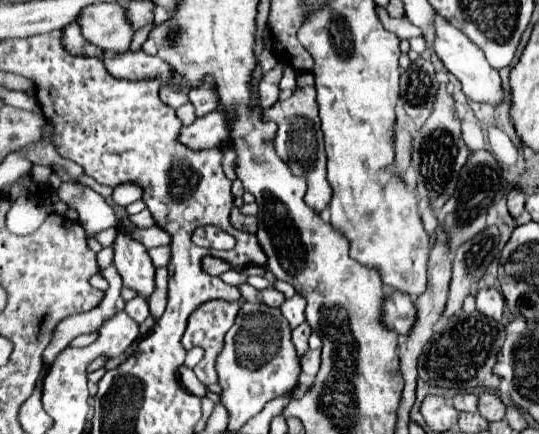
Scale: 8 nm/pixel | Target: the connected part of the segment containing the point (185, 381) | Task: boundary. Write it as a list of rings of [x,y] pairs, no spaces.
[[[181,366],[181,368],[177,370],[177,376],[179,376],[181,384],[183,384],[191,394],[195,394],[195,396],[205,396],[205,390],[207,390],[207,388],[197,380],[197,376],[195,376],[195,372],[193,372],[191,368]]]

